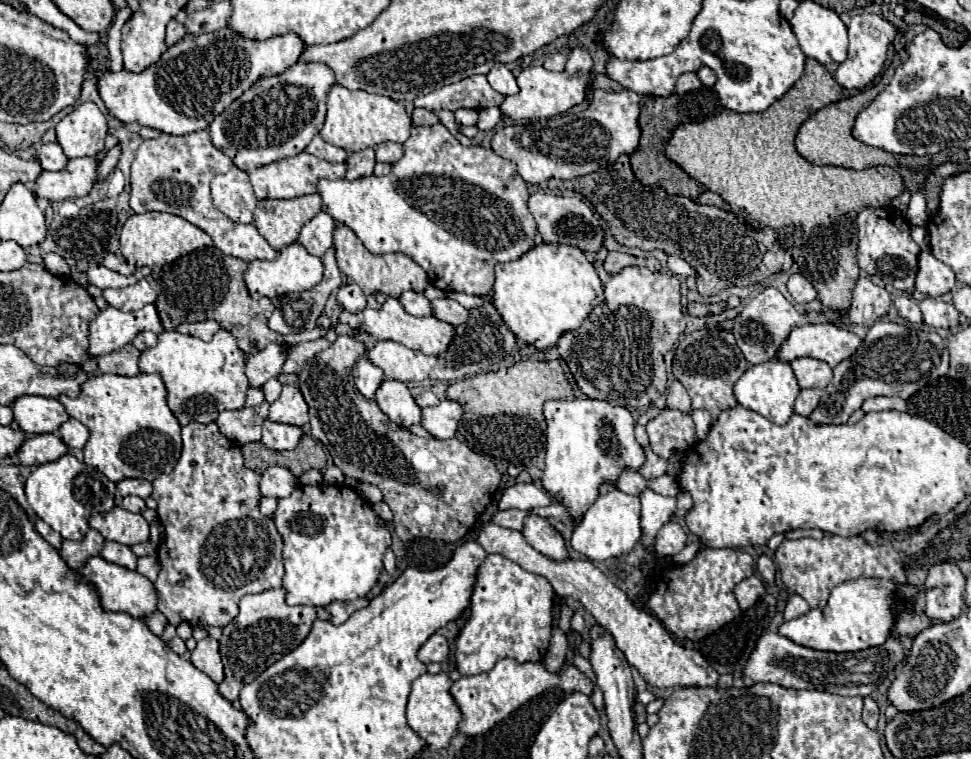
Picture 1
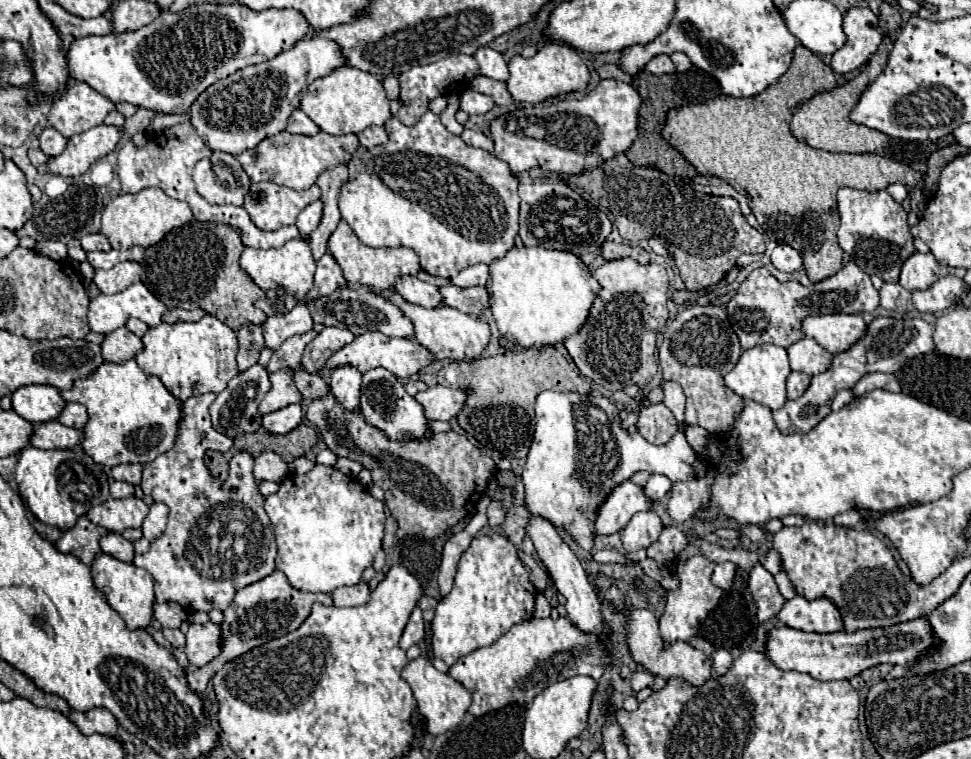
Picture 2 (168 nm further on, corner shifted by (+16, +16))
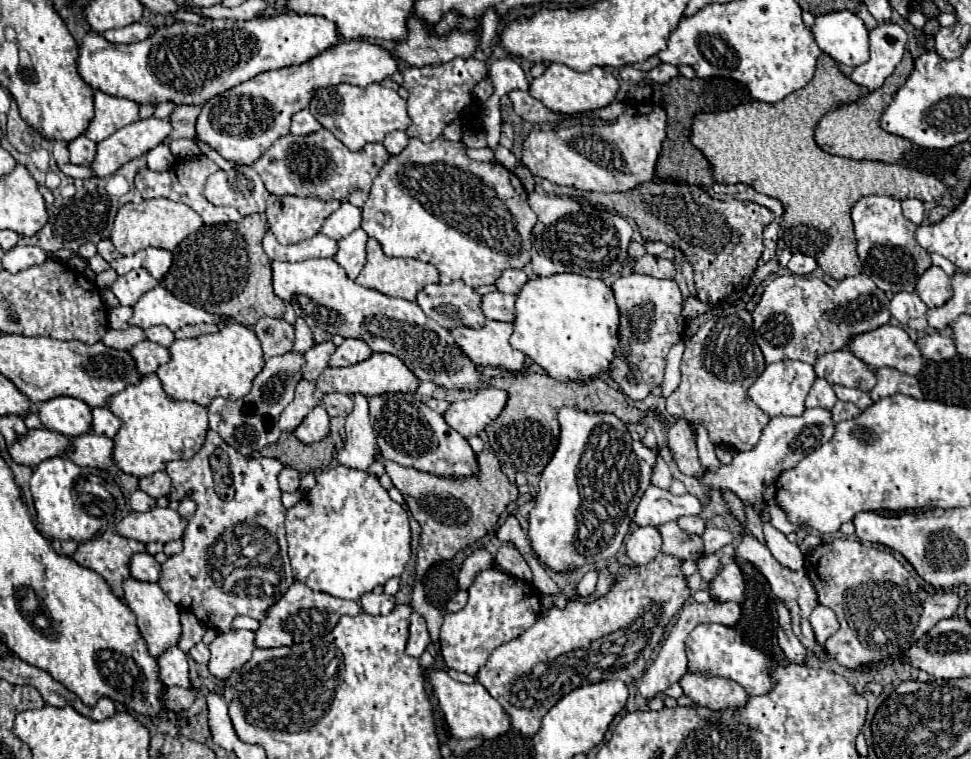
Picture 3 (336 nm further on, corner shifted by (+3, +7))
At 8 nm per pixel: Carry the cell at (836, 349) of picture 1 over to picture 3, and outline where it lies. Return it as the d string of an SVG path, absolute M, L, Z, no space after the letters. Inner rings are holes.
M883 325L875 331L853 337L849 341L849 351L873 369L895 367L901 373L917 375L925 365L917 341L911 341L903 327L893 325Z

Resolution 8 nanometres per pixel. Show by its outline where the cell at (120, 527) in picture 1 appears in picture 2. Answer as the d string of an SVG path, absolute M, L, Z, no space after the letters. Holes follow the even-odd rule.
M120 498L120 500L106 500L104 504L98 504L96 508L88 510L90 522L106 528L108 532L122 532L126 528L140 528L144 516L148 514L148 506L136 498Z

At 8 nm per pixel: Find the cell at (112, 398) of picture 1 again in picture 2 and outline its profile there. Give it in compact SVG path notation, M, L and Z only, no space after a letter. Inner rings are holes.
M128 360L124 364L104 362L90 376L76 380L70 390L60 390L60 396L66 402L78 402L88 408L88 422L82 430L82 434L84 434L82 448L92 460L96 460L96 464L102 464L108 468L118 466L118 464L128 464L128 462L146 464L146 462L154 460L158 454L162 454L174 446L182 404L164 388L160 378L146 374L136 364L136 360Z

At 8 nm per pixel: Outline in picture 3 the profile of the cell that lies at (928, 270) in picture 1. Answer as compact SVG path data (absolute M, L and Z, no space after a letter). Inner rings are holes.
M929 267L921 279L917 281L917 295L921 297L921 301L929 307L929 309L935 309L935 307L941 307L949 301L949 297L953 295L953 289L951 289L951 279L949 275L939 269L939 267Z

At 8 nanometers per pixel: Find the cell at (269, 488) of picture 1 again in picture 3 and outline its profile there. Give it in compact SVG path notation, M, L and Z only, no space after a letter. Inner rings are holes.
M283 467L283 471L279 473L279 485L283 491L289 491L289 493L299 489L299 479L301 479L299 473L291 467Z

